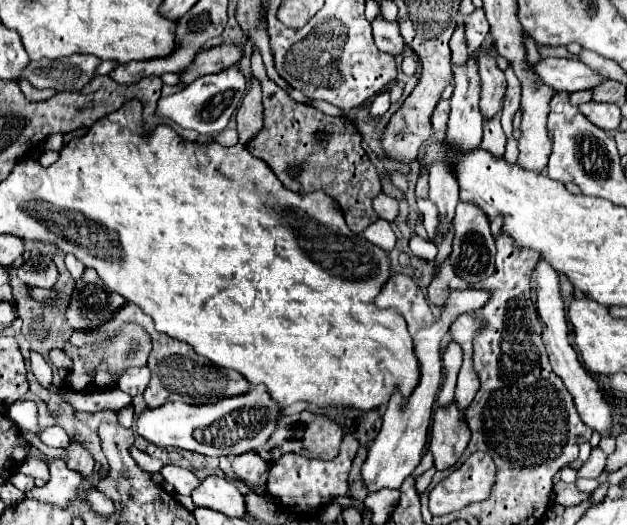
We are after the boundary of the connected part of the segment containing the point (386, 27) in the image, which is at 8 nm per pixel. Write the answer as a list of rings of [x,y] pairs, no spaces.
[[[376,16],[372,20],[372,34],[374,34],[374,42],[376,42],[378,50],[396,54],[396,56],[402,54],[404,38],[400,36],[398,22],[390,22],[390,20],[384,20],[382,16]]]

